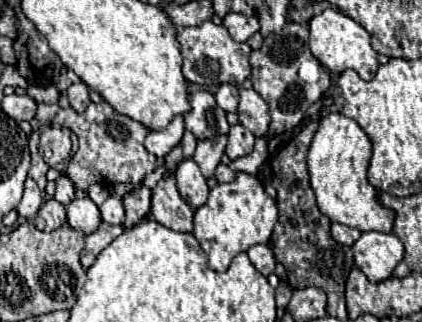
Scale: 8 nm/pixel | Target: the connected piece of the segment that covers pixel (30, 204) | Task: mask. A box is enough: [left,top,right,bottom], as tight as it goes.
[17,177,43,219]

